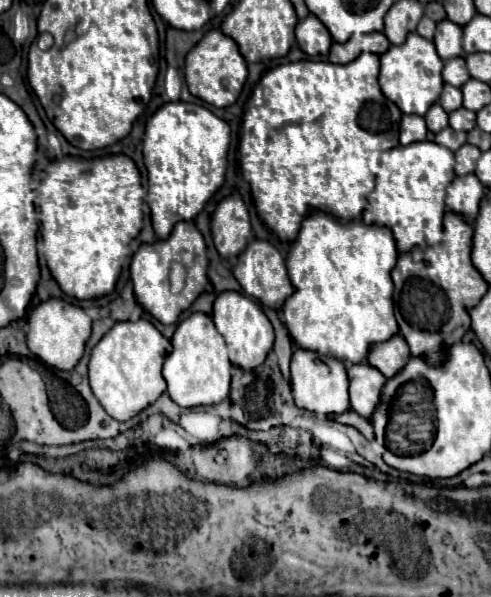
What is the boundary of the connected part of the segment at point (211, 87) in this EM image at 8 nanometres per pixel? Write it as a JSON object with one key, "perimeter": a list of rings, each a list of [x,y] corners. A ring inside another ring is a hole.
{"perimeter":[[[212,29],[186,55],[184,75],[186,75],[186,83],[188,83],[188,89],[192,95],[200,97],[202,101],[206,101],[214,107],[228,107],[238,99],[242,85],[248,77],[248,69],[246,69],[246,61],[240,55],[234,39],[224,35],[222,31]]]}

